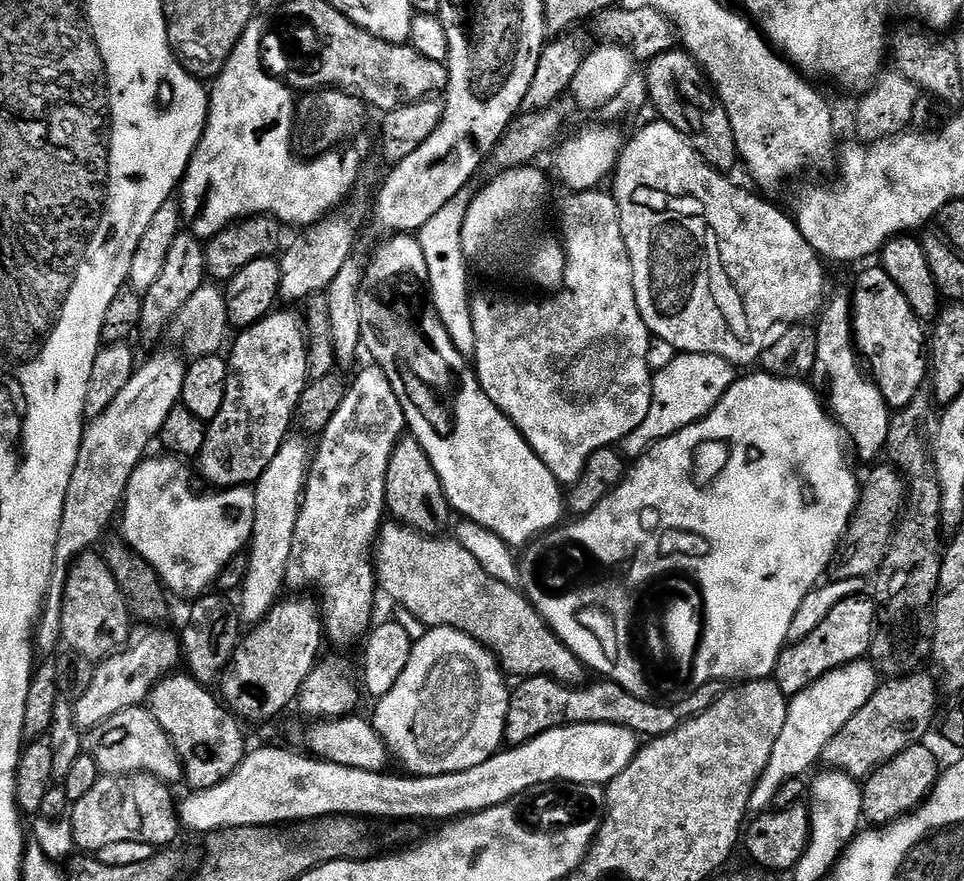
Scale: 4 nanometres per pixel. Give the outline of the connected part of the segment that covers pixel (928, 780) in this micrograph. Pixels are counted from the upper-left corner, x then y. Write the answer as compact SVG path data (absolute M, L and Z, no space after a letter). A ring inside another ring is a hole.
M916 742L909 743L904 751L877 768L862 784L864 800L863 819L872 826L887 826L916 811L925 800L938 779L936 756L928 748Z

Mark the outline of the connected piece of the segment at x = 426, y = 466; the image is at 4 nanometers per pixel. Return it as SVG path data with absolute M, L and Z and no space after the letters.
M404 434L390 454L385 478L385 502L393 521L428 537L439 537L448 528L450 505L444 496L444 487L427 457L426 450L411 434Z

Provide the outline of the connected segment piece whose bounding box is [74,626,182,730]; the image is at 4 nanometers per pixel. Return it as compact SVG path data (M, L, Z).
M136 626L131 629L128 644L119 651L113 653L106 660L96 664L94 681L96 688L90 688L78 701L78 707L74 714L80 717L79 727L84 730L92 730L97 725L103 724L104 712L108 708L100 708L100 692L104 692L104 700L108 696L116 696L116 704L126 704L129 708L143 705L148 697L152 695L152 688L157 680L165 674L172 674L177 671L176 667L182 664L182 644L172 632L168 630L157 630L152 626Z

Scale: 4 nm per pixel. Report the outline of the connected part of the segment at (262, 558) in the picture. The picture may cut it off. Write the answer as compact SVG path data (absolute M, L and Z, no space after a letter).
M289 435L284 445L274 454L274 462L266 466L254 485L256 493L256 529L250 544L252 557L248 560L248 577L240 592L238 616L245 625L255 626L265 620L272 605L281 599L280 588L285 583L287 560L290 558L291 540L295 523L298 522L301 497L304 495L305 479L310 469L310 448L296 437Z

